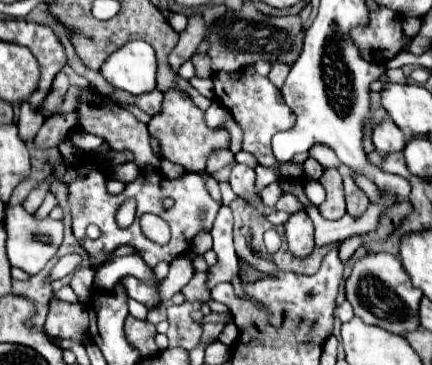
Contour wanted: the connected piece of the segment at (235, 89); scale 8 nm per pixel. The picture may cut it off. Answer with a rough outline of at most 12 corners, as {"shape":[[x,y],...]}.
{"shape":[[248,69],[214,73],[214,95],[244,131],[242,149],[282,179],[304,165],[276,161],[270,141],[296,125],[280,91]]}

